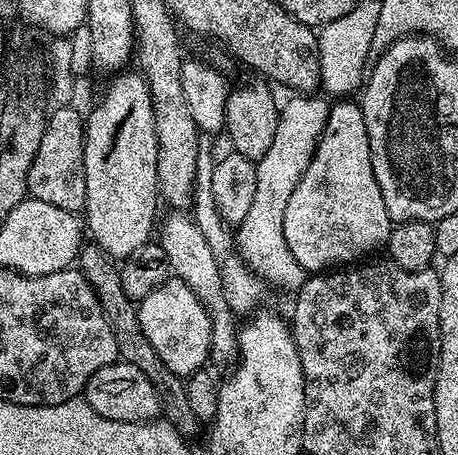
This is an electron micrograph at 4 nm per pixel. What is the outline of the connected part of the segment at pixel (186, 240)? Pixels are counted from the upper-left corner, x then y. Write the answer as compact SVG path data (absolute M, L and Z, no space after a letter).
M173 211L168 215L170 217L165 222L162 220L159 225L159 243L163 247L163 251L167 251L167 260L171 263L172 276L187 283L187 287L191 287L191 291L195 291L195 295L199 295L199 299L209 312L211 319L209 361L213 363L215 361L236 362L239 352L237 347L239 325L235 320L235 314L227 307L227 299L223 295L219 263L215 263L215 254L211 251L203 231L199 231L199 227L193 222L192 216L188 212Z

